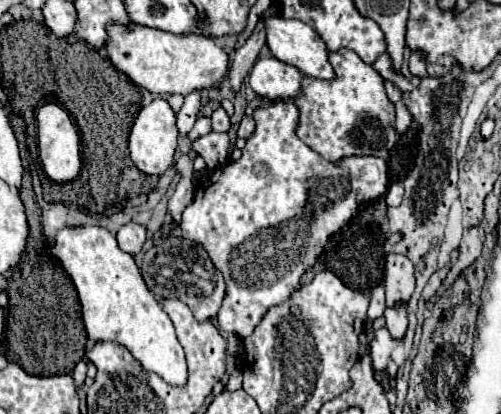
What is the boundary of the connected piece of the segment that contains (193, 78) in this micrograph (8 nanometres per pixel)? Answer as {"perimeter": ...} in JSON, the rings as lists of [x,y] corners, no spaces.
{"perimeter":[[[108,26],[106,52],[110,62],[122,70],[134,84],[146,88],[152,94],[190,94],[194,90],[218,88],[228,74],[228,54],[216,46],[210,36],[204,34],[184,34],[176,36],[170,32],[134,26],[126,30],[124,26]]]}

